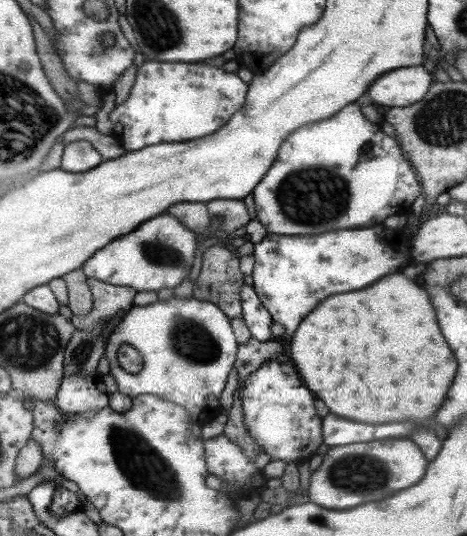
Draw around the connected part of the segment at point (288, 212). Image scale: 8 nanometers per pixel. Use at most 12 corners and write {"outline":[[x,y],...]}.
{"outline":[[357,103],[254,188],[268,234],[375,226],[421,197]]}

